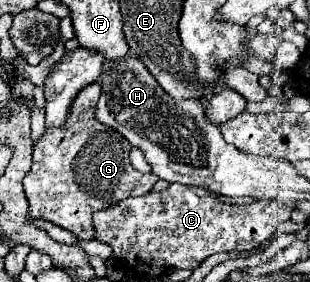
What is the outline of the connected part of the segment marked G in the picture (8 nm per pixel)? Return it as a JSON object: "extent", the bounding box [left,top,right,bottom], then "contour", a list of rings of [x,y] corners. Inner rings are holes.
{"extent":[23,82,159,240],"contour":[[[97,82],[89,84],[87,88],[83,88],[77,94],[77,98],[73,100],[71,112],[69,112],[69,120],[65,122],[65,128],[47,128],[43,138],[35,144],[31,170],[23,178],[23,188],[25,188],[27,200],[29,200],[29,216],[37,218],[37,220],[49,220],[49,222],[77,234],[81,240],[95,238],[95,228],[93,228],[95,210],[117,204],[125,196],[147,194],[153,188],[153,184],[159,180],[153,172],[143,174],[143,172],[135,170],[129,162],[129,152],[133,146],[125,140],[125,136],[121,136],[119,132],[101,124],[95,118],[95,108],[97,108],[99,96],[101,96],[101,86]]]}

